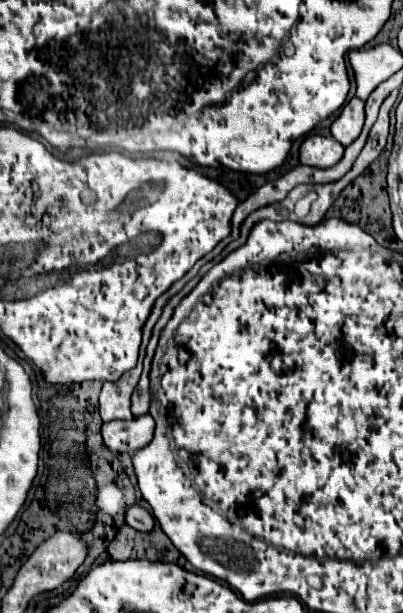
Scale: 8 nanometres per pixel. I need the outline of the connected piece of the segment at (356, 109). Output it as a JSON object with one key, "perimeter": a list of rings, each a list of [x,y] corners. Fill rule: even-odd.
{"perimeter":[[[351,98],[349,104],[337,116],[337,120],[331,124],[333,138],[337,142],[341,142],[343,146],[349,146],[361,134],[361,128],[363,128],[363,122],[365,122],[363,106],[365,106],[363,100]]]}

